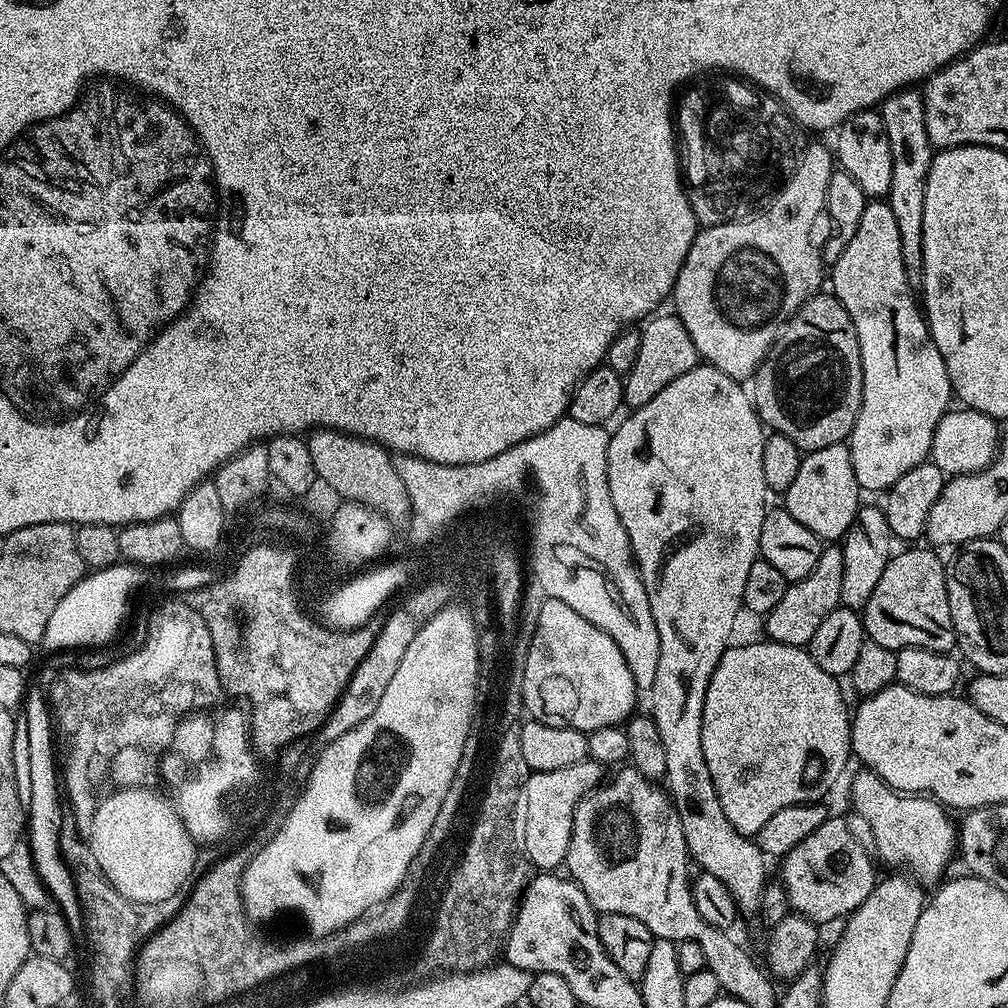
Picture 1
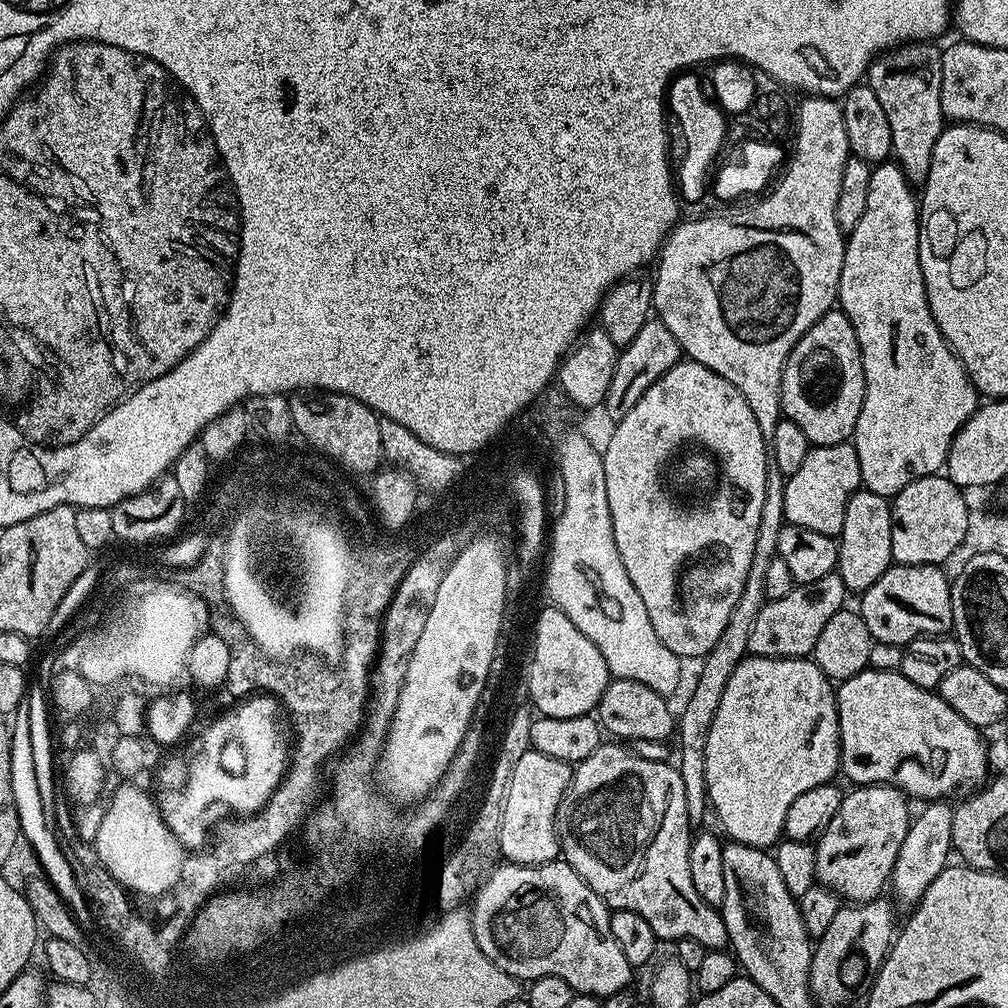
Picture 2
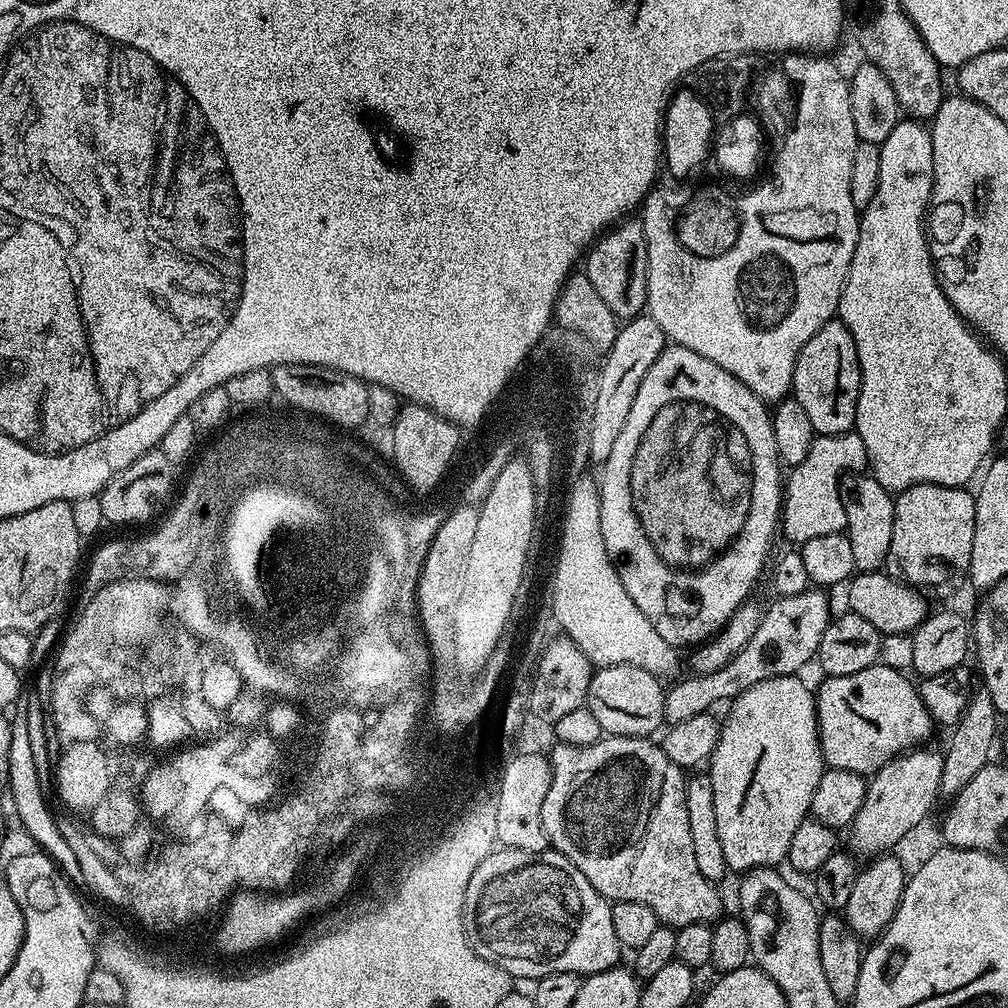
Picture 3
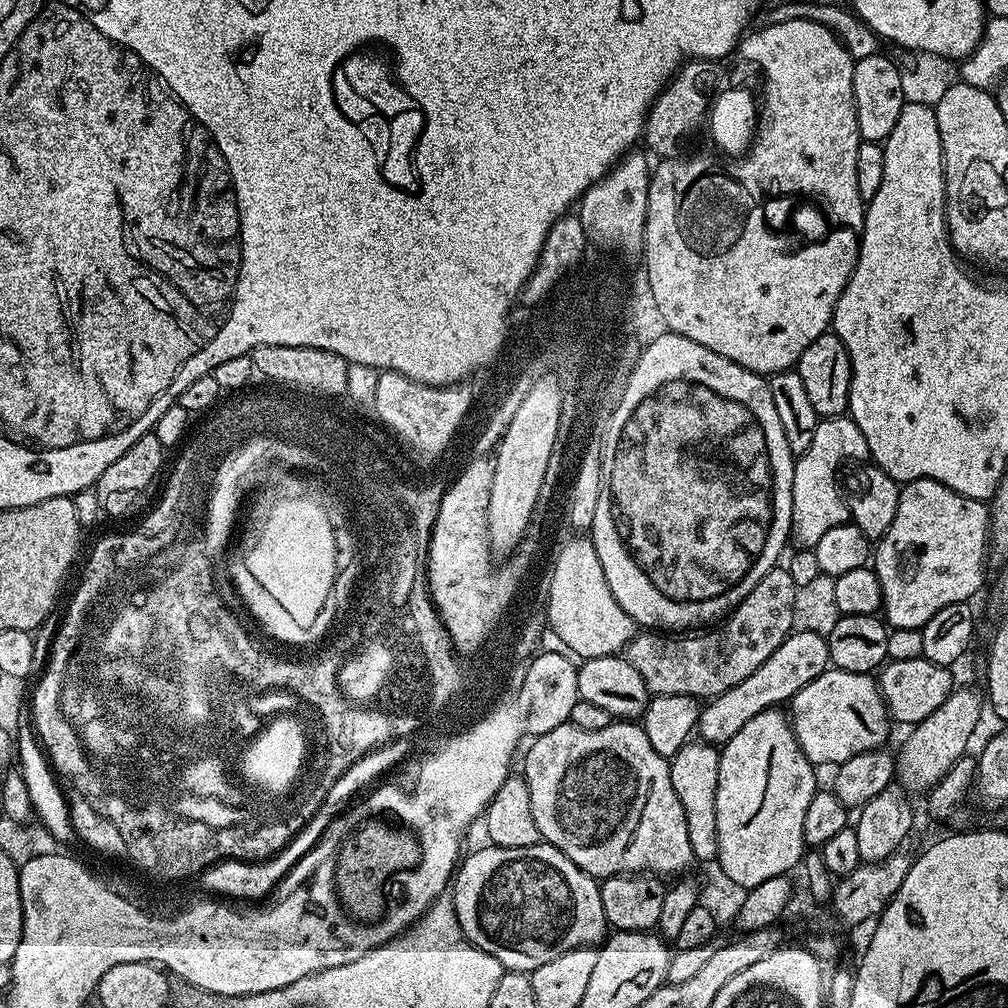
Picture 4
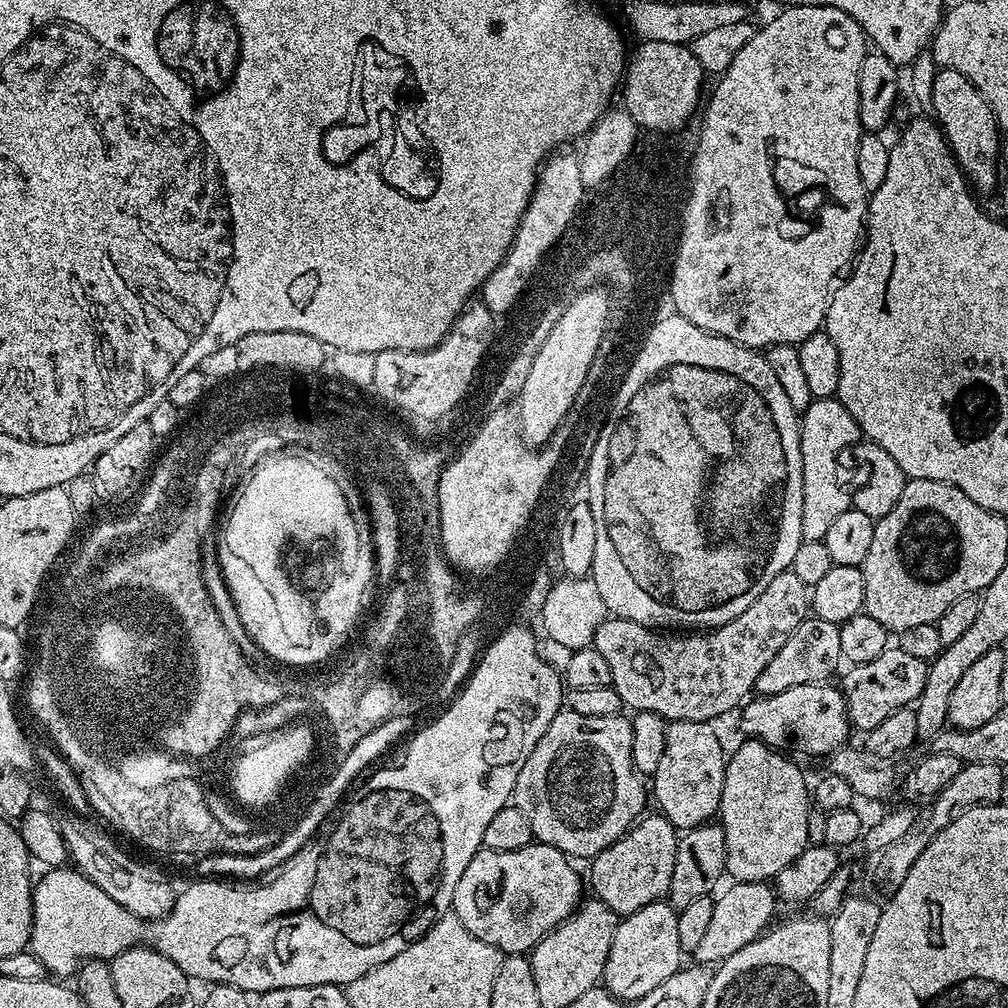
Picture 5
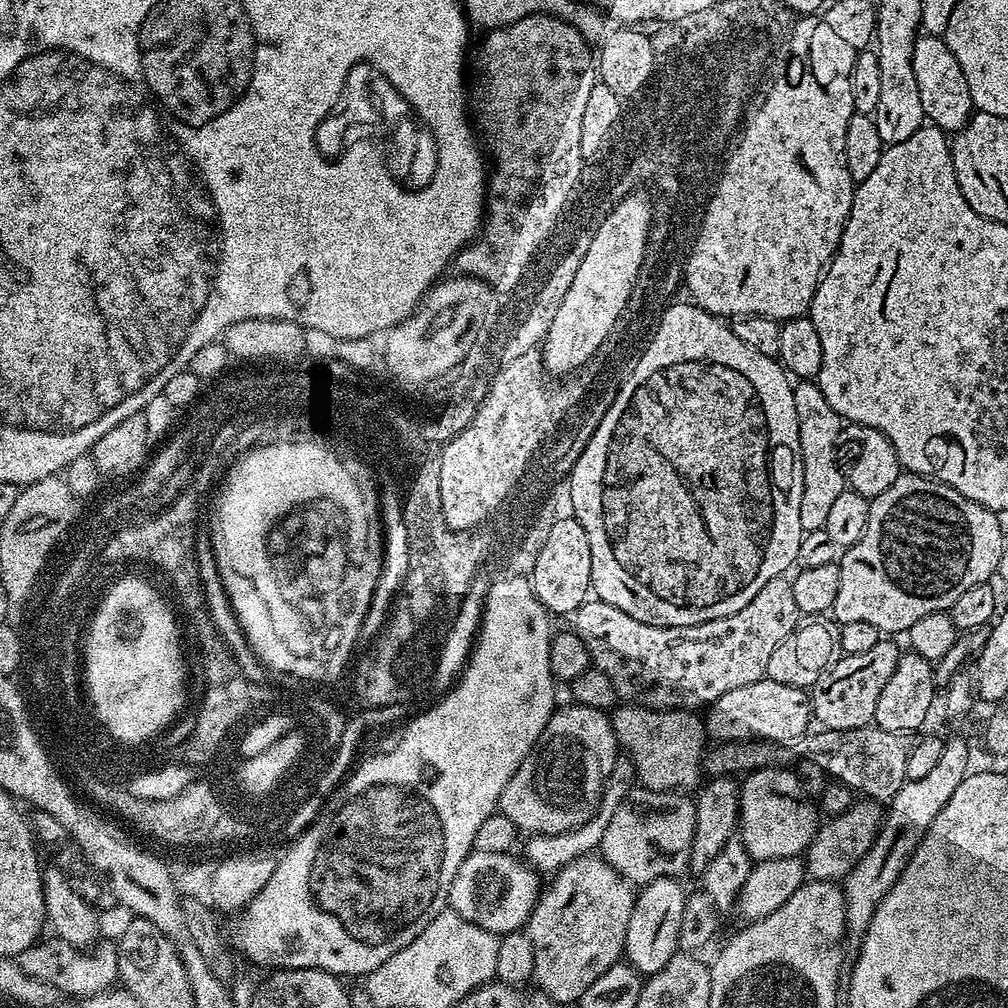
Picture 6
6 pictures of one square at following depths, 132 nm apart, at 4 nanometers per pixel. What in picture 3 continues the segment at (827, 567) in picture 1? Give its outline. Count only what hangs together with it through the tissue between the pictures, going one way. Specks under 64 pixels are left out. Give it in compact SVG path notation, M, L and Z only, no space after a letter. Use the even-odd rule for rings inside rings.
M809 588L802 594L781 597L774 602L776 603L765 609L758 630L754 632L754 638L750 638L750 642L726 667L720 667L714 672L689 675L690 678L680 681L672 688L669 687L664 699L664 716L669 725L678 724L689 718L694 718L697 714L711 711L714 708L713 705L722 700L730 702L750 686L757 685L758 682L769 680L772 677L797 675L801 671L800 668L804 667L811 659L812 661L815 659L819 653L822 634L825 633L832 620L827 593L816 588Z

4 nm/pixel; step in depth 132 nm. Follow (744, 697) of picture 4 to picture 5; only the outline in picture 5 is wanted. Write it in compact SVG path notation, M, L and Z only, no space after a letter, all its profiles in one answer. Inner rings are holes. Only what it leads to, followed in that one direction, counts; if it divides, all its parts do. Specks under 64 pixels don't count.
M809 618L803 620L786 638L786 646L774 654L774 658L766 665L766 670L758 674L755 691L762 696L782 694L782 690L790 690L790 686L806 686L807 684L823 684L833 679L836 667L842 664L842 638L840 625L834 622Z

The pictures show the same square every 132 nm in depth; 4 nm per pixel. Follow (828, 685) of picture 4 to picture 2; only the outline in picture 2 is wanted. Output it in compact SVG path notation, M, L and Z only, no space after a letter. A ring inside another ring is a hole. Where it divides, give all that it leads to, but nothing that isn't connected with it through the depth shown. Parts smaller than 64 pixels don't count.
M868 668L849 680L839 681L836 709L840 727L840 772L853 780L853 785L891 784L909 797L917 796L920 802L940 802L952 798L948 796L955 792L971 793L989 779L989 745L981 729L970 726L958 710L946 706L939 691L914 686L899 670L879 672L877 668Z

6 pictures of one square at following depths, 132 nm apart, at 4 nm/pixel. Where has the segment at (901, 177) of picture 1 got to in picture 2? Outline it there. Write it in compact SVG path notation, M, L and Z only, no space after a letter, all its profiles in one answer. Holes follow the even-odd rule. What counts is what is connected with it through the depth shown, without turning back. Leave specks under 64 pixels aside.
M932 42L901 44L881 52L866 73L866 83L874 90L886 119L890 122L890 142L895 163L913 186L922 186L930 174L934 142L943 134L941 49Z

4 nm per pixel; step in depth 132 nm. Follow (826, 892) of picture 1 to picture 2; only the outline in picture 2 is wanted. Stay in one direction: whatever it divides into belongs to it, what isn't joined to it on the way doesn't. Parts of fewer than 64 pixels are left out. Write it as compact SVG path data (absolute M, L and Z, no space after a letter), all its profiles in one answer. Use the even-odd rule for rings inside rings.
M865 784L851 790L844 792L838 814L815 841L816 879L832 889L841 901L865 904L885 895L913 813L908 812L909 797L891 784Z

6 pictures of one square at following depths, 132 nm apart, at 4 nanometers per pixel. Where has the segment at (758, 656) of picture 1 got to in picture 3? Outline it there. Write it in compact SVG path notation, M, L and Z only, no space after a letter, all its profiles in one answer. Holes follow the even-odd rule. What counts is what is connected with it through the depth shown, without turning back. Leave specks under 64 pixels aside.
M799 675L772 677L750 686L731 701L732 709L729 710L728 717L723 717L720 725L718 746L707 765L706 775L710 778L710 782L714 782L714 814L718 818L718 838L722 838L722 850L726 853L726 862L733 873L743 874L752 871L753 868L780 866L787 861L794 830L798 830L798 826L802 826L802 822L809 819L814 790L818 790L818 782L826 771L824 755L820 749L820 728L816 725L816 697L813 689L811 687L808 689L800 679Z

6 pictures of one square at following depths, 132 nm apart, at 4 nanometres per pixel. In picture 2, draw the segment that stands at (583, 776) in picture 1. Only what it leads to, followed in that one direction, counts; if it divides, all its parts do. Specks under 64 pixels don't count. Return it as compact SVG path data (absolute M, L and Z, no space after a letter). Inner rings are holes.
M529 750L518 758L504 799L504 817L500 823L500 854L505 861L531 866L548 864L561 855L556 837L558 806L572 781L573 765L558 762L541 752Z

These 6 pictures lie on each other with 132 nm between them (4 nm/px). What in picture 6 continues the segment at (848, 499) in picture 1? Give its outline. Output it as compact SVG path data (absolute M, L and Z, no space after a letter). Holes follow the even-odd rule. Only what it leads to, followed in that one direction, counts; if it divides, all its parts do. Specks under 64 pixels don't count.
M800 382L792 389L794 394L794 410L798 414L798 438L802 454L802 470L804 471L804 493L802 506L798 510L798 522L802 522L804 532L813 532L826 526L826 517L838 494L846 490L846 472L836 461L836 452L840 443L842 417L826 402L826 394L822 394L819 383Z

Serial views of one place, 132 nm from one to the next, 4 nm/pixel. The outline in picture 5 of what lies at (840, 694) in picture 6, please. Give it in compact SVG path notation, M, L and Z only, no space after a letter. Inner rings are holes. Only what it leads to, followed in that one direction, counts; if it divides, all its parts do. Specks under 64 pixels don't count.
M890 646L874 662L865 664L853 664L847 670L842 683L844 701L848 703L848 714L853 729L861 728L864 734L873 732L890 714L897 712L899 708L907 708L915 705L922 694L922 688L926 686L926 674L929 661L922 658L914 658L906 654L898 646Z

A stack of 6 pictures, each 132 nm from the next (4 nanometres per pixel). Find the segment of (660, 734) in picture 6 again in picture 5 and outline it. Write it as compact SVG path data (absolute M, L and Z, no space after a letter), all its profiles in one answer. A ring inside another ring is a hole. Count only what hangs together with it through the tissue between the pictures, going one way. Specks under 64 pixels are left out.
M673 720L666 727L666 746L658 758L658 770L650 777L650 792L659 811L681 833L709 823L719 813L726 778L726 751L709 722Z

